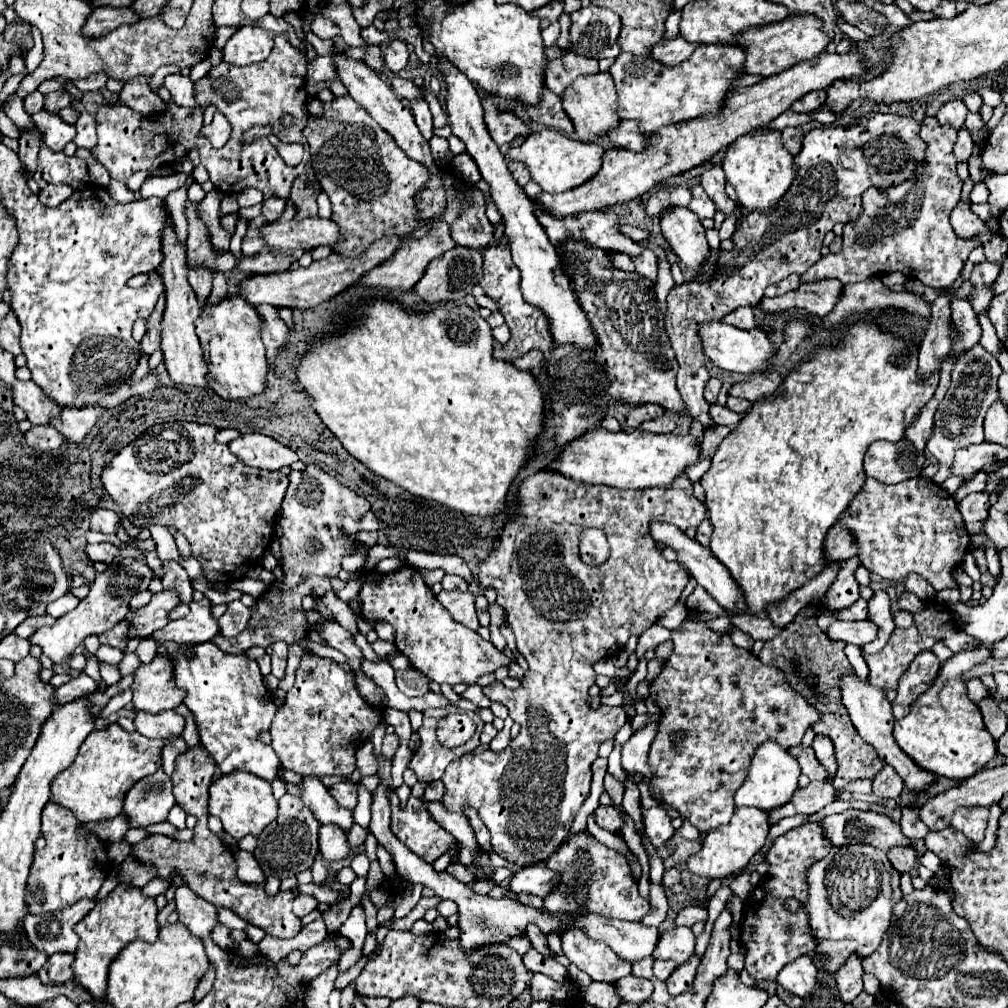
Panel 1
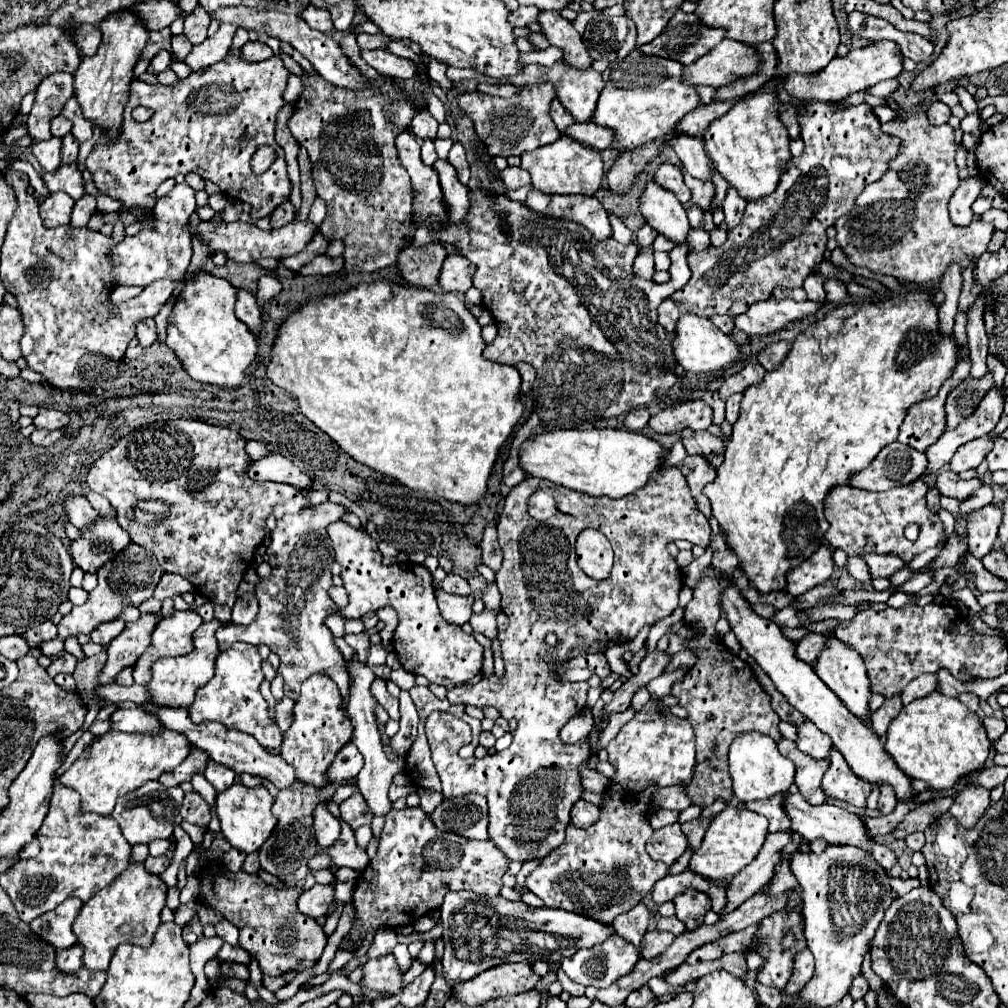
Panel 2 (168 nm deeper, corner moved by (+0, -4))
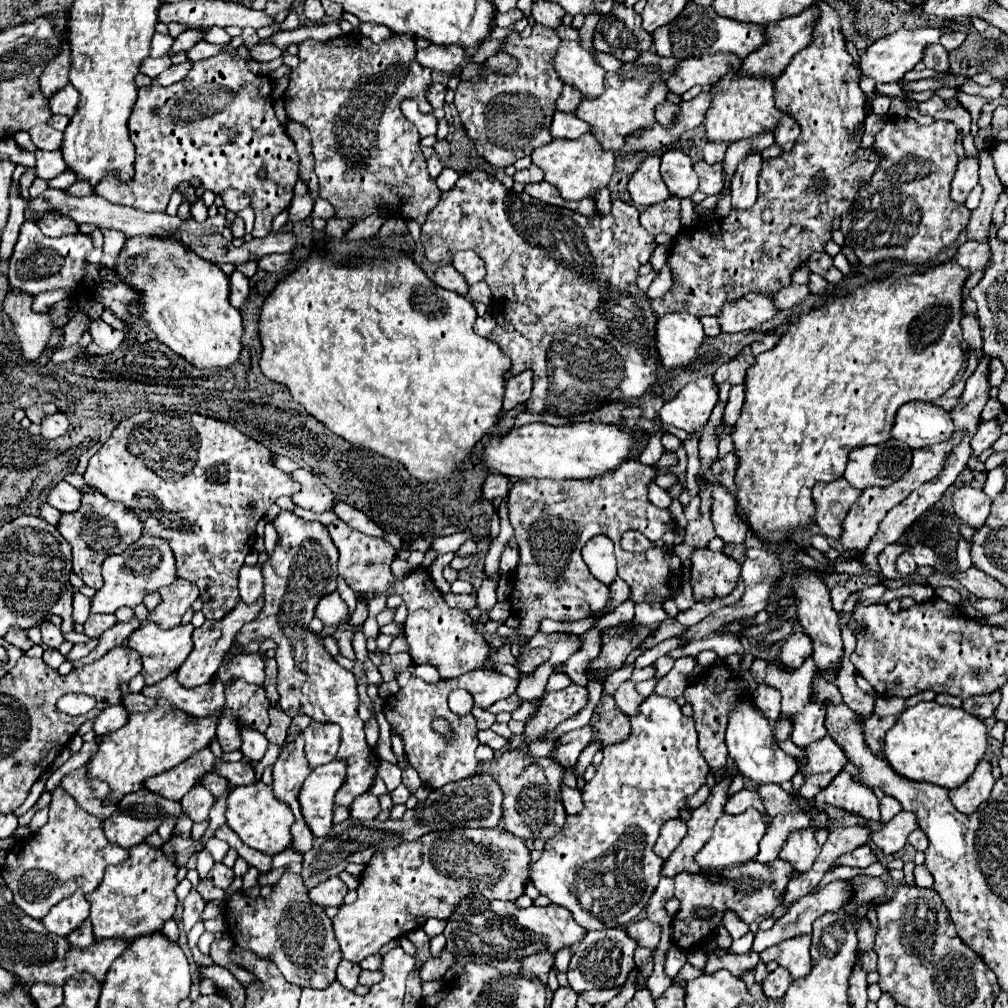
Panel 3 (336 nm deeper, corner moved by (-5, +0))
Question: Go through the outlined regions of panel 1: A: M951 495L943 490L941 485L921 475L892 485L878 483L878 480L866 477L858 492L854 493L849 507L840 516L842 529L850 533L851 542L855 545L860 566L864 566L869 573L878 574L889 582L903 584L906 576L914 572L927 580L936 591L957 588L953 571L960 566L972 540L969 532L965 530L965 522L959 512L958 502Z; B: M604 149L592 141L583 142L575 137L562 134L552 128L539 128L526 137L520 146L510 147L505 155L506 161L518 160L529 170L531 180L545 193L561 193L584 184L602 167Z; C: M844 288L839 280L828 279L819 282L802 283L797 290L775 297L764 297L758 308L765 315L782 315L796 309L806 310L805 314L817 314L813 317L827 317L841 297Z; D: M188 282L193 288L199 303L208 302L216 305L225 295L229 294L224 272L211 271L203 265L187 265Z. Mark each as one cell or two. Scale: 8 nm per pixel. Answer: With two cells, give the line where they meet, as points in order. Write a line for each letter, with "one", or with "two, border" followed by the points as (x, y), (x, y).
A: one
B: one
C: one
D: two, border (212, 271), (211, 289), (205, 299), (206, 301)

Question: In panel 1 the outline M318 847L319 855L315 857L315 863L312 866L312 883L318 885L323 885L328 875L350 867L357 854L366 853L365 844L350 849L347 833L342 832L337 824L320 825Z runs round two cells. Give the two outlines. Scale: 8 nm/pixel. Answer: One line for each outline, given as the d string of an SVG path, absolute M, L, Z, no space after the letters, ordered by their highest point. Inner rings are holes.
M323 824L319 827L319 854L325 860L340 861L347 857L350 846L347 833L342 832L337 824Z
M365 844L350 849L347 857L340 861L325 860L322 855L317 855L317 857L315 857L315 863L313 863L312 866L312 883L323 885L328 875L339 873L342 868L350 867L353 858L359 853L366 853Z

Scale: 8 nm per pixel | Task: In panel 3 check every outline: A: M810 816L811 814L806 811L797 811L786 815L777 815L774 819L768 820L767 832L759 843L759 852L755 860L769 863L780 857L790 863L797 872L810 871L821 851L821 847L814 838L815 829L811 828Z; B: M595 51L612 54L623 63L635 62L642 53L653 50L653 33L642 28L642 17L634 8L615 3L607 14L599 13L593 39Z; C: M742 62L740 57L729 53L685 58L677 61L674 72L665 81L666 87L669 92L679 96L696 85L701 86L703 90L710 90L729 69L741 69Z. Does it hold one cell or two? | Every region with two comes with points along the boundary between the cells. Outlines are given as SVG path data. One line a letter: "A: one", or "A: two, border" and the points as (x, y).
A: two, border (810, 827), (794, 830), (781, 846), (778, 853), (779, 856)
B: one
C: one

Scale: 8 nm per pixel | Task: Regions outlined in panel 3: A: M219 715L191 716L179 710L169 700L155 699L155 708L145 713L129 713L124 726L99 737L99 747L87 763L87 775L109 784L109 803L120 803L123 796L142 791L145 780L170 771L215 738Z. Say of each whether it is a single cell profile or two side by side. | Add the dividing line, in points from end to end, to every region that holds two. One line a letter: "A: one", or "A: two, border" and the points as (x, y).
A: one

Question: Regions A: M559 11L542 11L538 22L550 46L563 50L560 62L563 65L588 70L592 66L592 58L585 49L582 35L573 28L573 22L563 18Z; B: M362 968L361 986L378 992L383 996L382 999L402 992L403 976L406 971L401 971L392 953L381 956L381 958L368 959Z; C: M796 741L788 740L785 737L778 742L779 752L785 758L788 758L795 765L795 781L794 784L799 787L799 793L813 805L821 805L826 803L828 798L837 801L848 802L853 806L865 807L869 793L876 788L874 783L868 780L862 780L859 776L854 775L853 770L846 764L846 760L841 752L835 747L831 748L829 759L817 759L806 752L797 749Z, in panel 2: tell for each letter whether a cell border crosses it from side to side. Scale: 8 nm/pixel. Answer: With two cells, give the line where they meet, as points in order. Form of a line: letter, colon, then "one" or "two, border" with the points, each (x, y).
A: one
B: one
C: two, border (829, 759), (828, 767), (822, 775), (820, 783), (822, 790), (828, 797)

